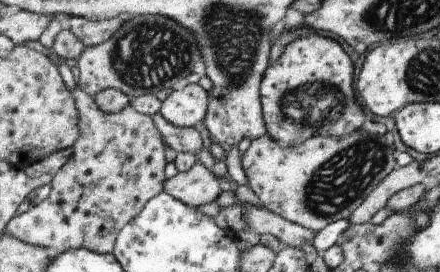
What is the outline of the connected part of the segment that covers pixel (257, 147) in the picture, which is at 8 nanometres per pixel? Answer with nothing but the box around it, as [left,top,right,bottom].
[234,129,397,234]

